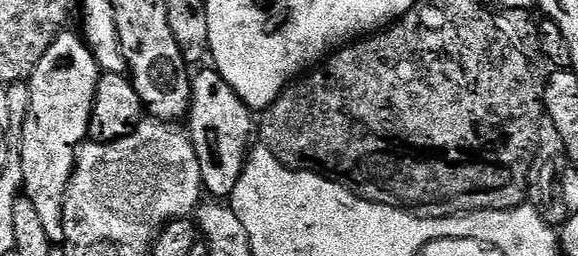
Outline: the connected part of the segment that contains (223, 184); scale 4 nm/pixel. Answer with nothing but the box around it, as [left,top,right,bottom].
[193,68,253,199]

